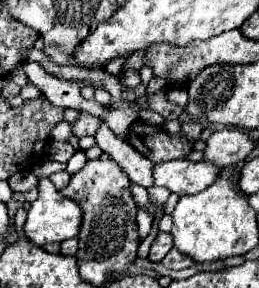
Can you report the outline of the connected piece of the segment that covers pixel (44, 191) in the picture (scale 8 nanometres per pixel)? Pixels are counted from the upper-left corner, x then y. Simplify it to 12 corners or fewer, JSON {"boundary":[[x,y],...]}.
{"boundary":[[40,178],[24,230],[38,246],[80,234],[84,212]]}

